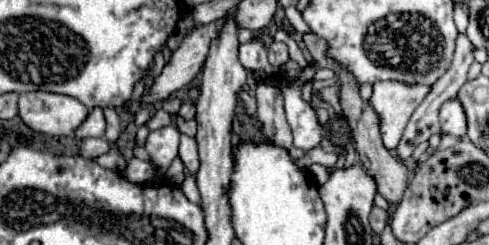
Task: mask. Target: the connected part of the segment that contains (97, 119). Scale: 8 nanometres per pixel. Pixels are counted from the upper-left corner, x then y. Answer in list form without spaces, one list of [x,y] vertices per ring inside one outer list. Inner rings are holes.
[[[95,107],[89,111],[89,117],[81,123],[81,127],[75,131],[77,139],[85,139],[85,137],[101,137],[105,133],[105,117],[103,117],[103,109]]]

